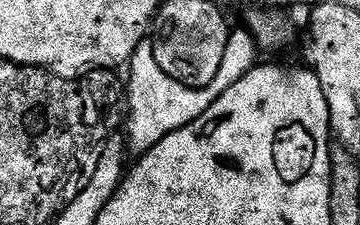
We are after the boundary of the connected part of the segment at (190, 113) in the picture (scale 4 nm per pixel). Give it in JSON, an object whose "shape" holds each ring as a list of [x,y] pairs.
{"shape":[[[245,29],[234,30],[229,37],[227,53],[223,53],[223,65],[219,65],[219,73],[215,73],[215,81],[211,81],[211,85],[206,87],[188,87],[175,81],[167,73],[163,73],[159,61],[155,61],[155,49],[152,42],[140,43],[137,46],[137,52],[133,54],[127,64],[127,72],[129,71],[129,91],[127,87],[128,146],[132,150],[134,147],[137,153],[150,151],[155,145],[159,145],[159,141],[163,141],[163,137],[191,125],[199,117],[203,117],[203,113],[207,113],[207,109],[211,109],[211,105],[215,105],[215,101],[219,97],[223,97],[223,93],[227,93],[227,89],[231,89],[231,85],[235,85],[235,81],[239,81],[251,68],[258,66],[257,54],[259,54],[259,48],[252,34]]]}

